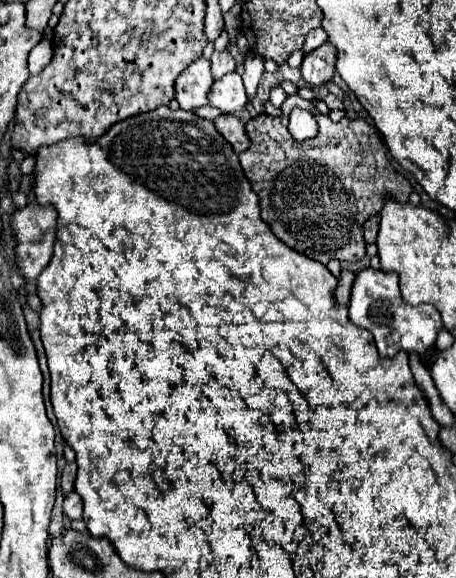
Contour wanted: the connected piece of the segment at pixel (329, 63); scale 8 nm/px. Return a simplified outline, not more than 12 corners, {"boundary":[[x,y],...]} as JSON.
{"boundary":[[328,43],[308,53],[300,65],[310,87],[334,75],[336,49]]}

